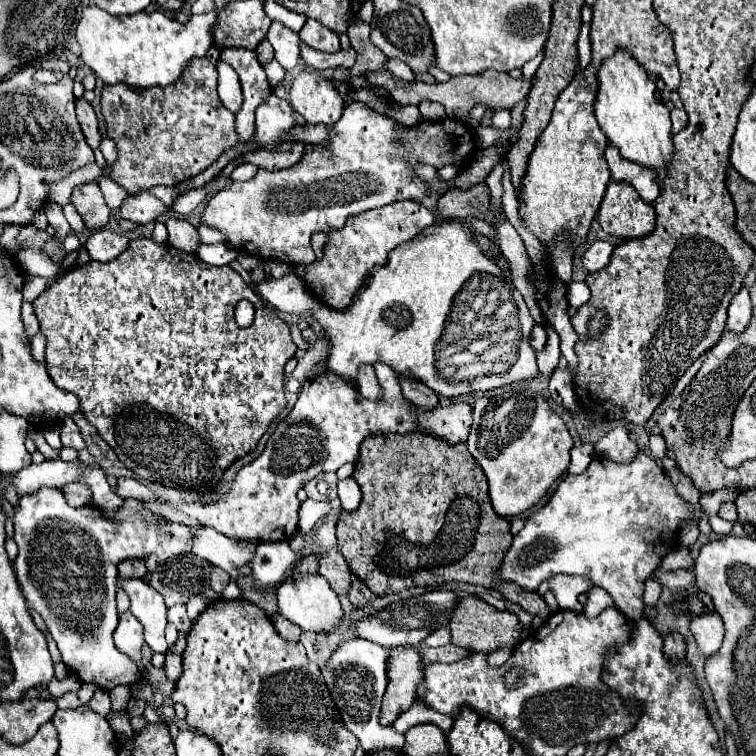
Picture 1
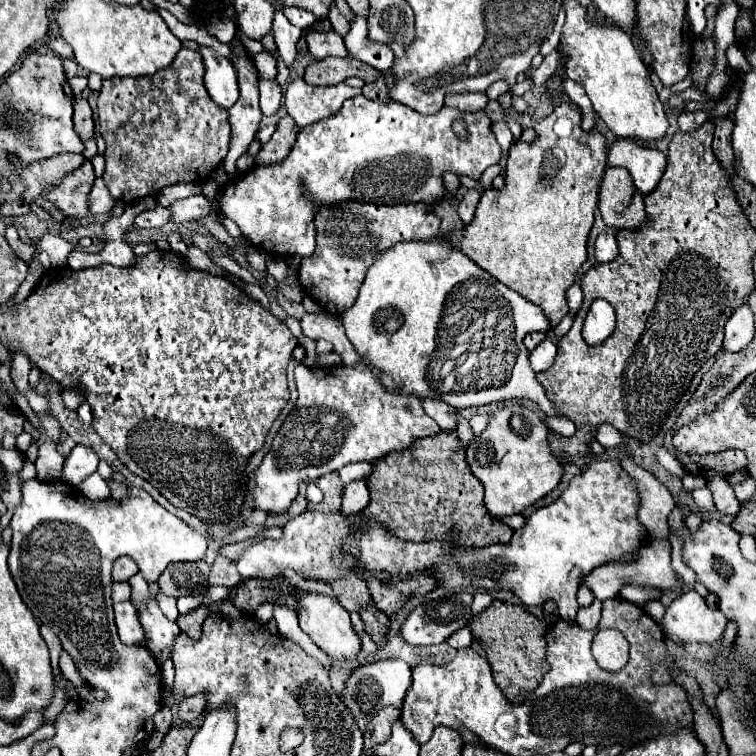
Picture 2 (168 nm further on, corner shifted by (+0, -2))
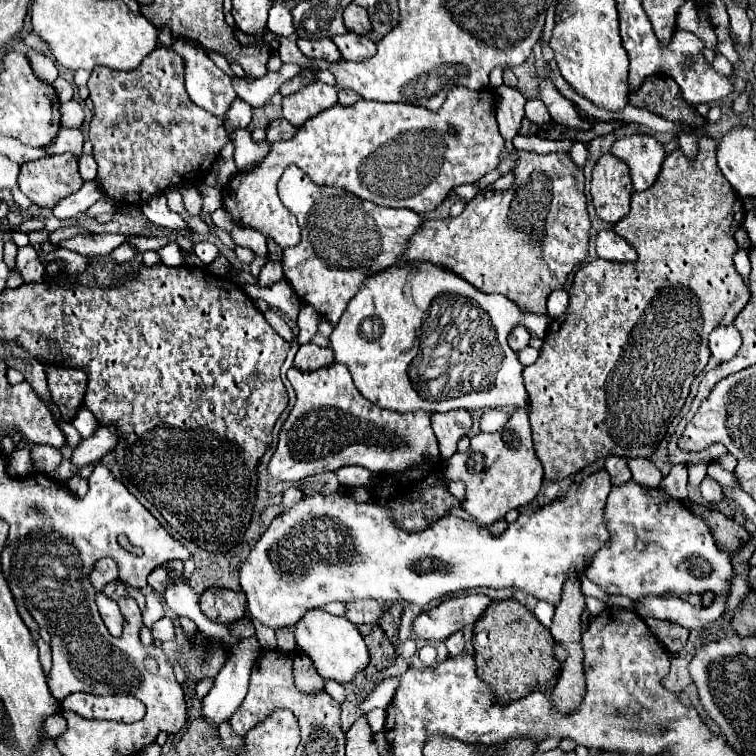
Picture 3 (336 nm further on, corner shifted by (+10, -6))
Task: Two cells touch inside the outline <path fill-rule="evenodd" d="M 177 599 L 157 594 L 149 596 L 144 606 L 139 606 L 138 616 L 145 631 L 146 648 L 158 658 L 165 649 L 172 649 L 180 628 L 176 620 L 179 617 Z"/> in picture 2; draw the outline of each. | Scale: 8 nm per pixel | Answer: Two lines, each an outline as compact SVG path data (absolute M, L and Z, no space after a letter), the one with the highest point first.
M157 594L157 601L159 601L159 606L163 614L168 620L176 622L180 614L178 614L177 599L173 597L164 596L162 594Z
M149 596L147 603L139 606L138 616L147 637L146 648L154 657L158 658L163 650L173 648L180 628L165 617L156 596Z

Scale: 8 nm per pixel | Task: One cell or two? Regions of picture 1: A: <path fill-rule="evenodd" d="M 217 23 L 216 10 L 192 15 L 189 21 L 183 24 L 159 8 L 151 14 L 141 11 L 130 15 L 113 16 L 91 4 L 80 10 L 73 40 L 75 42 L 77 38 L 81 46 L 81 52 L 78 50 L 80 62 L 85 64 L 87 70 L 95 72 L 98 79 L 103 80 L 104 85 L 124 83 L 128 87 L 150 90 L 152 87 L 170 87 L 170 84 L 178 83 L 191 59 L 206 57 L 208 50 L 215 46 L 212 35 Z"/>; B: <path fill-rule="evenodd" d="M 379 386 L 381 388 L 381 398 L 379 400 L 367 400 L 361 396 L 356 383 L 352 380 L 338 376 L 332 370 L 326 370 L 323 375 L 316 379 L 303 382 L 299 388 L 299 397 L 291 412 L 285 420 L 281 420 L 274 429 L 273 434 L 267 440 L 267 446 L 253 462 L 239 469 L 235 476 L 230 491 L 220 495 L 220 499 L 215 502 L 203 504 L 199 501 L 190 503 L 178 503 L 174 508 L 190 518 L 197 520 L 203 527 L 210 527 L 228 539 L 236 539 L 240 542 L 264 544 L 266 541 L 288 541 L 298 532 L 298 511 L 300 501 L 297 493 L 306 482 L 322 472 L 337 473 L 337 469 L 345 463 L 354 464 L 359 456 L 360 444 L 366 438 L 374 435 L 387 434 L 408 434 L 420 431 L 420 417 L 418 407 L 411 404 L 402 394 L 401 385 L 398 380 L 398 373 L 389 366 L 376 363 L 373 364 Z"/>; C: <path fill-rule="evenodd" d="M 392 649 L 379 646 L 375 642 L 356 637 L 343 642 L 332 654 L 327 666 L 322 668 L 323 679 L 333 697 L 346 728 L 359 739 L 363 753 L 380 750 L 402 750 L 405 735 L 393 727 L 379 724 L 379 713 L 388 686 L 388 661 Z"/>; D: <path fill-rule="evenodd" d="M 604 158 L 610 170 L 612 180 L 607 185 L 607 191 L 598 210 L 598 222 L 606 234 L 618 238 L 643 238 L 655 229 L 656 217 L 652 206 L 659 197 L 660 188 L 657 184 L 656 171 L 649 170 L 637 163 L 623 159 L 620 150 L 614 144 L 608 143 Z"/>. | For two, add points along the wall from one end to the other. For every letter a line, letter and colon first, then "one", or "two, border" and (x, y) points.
A: one
B: one
C: one
D: two, border (612, 178), (614, 181), (626, 181), (645, 201), (651, 204)

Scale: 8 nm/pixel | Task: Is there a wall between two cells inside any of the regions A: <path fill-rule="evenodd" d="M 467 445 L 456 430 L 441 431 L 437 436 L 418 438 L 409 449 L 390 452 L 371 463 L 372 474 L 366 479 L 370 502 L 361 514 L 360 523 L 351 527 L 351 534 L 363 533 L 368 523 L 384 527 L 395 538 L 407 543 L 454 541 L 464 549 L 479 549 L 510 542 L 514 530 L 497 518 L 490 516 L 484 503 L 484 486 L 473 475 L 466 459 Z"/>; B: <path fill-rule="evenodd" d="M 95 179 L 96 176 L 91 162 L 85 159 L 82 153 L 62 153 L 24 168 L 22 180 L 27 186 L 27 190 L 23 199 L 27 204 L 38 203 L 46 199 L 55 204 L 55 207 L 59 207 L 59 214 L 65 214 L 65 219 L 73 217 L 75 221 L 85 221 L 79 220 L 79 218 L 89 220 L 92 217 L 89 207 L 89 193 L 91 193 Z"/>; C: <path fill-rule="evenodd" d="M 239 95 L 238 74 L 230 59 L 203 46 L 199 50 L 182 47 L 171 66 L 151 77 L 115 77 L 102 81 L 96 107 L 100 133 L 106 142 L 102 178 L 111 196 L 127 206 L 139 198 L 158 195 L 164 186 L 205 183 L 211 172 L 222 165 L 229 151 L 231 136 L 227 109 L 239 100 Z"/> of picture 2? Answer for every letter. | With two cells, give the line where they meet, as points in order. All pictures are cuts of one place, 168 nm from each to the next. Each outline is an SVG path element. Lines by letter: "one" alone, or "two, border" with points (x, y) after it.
A: one
B: two, border (86, 159), (79, 167), (54, 185), (44, 195), (45, 198)
C: two, border (198, 50), (204, 65), (203, 80), (206, 92), (216, 103), (226, 109)

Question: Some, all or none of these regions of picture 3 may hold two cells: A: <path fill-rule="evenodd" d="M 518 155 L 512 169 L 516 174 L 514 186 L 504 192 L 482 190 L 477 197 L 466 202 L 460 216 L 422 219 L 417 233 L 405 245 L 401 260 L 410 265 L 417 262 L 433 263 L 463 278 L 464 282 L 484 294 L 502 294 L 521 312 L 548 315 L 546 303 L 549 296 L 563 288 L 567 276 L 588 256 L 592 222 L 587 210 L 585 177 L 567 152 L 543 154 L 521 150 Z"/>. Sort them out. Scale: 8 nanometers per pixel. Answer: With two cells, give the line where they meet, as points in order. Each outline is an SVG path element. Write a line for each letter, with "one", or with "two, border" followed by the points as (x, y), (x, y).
A: one

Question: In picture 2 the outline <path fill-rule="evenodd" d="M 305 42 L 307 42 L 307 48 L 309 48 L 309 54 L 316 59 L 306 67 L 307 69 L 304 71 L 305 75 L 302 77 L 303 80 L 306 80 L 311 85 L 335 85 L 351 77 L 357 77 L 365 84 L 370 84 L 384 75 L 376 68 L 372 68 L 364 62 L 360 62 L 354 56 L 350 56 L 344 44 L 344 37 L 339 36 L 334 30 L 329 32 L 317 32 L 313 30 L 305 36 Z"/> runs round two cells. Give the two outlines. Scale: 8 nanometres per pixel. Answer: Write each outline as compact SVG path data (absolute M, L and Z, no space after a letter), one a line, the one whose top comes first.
M331 30L329 32L311 31L305 36L309 54L316 60L322 58L347 57L349 52L344 44L344 37L339 36L337 32Z
M354 56L322 58L311 62L305 69L302 77L307 83L317 86L340 84L347 78L357 77L365 84L375 82L383 77L383 73L368 66Z

